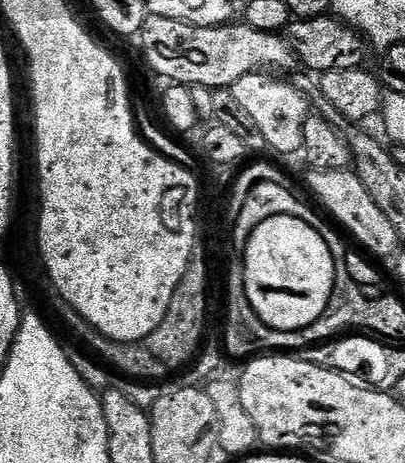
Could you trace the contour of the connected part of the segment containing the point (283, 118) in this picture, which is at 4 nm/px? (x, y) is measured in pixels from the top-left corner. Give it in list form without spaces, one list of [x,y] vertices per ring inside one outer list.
[[[265,73],[239,77],[231,89],[236,103],[255,121],[255,129],[263,133],[265,146],[271,152],[278,151],[281,155],[293,155],[303,148],[303,125],[309,120],[311,108],[309,103],[293,87],[292,82],[280,83],[280,78],[270,77]]]

